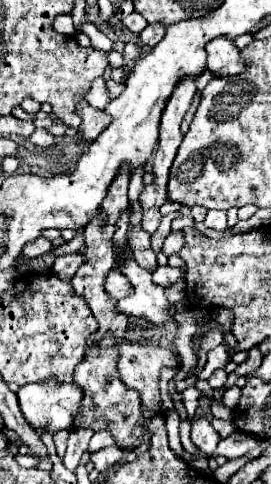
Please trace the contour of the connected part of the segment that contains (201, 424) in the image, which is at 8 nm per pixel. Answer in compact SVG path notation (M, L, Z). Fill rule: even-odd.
M196 419L192 423L192 443L196 447L200 447L200 451L204 451L206 455L214 455L214 451L220 443L220 435L214 431L214 427L210 425L208 419Z

